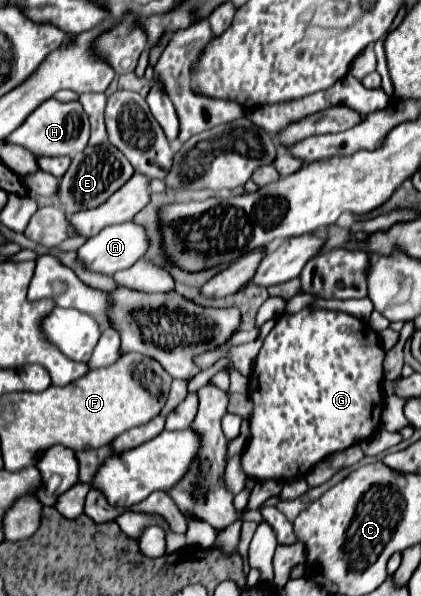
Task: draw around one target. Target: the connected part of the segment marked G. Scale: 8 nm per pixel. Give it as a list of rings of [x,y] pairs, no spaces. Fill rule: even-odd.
[[[312,307],[302,309],[296,315],[282,315],[274,329],[268,333],[268,337],[264,339],[264,345],[258,353],[254,371],[250,375],[250,383],[248,383],[248,395],[254,403],[254,411],[250,417],[250,439],[248,445],[244,449],[242,455],[242,469],[248,477],[264,481],[264,479],[276,479],[276,481],[288,481],[294,477],[302,477],[306,475],[316,463],[320,463],[324,457],[336,453],[336,451],[344,451],[360,441],[366,441],[368,437],[372,437],[378,427],[380,427],[380,417],[382,417],[382,407],[384,407],[384,395],[382,395],[382,381],[384,381],[384,371],[382,371],[382,361],[384,361],[384,349],[380,347],[380,337],[378,333],[374,333],[370,327],[366,327],[362,321],[358,321],[352,315],[340,313],[340,311],[316,311]]]

